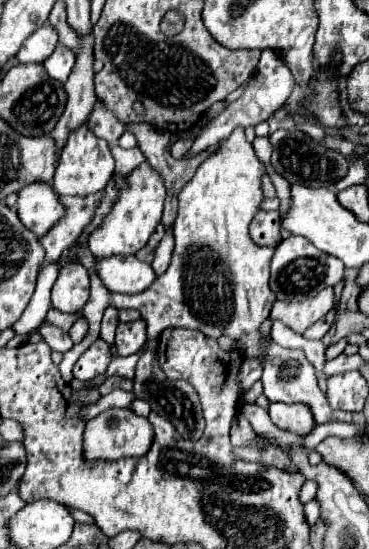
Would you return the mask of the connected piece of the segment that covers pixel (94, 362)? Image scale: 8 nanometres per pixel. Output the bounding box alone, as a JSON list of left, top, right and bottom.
[73,338,111,382]

